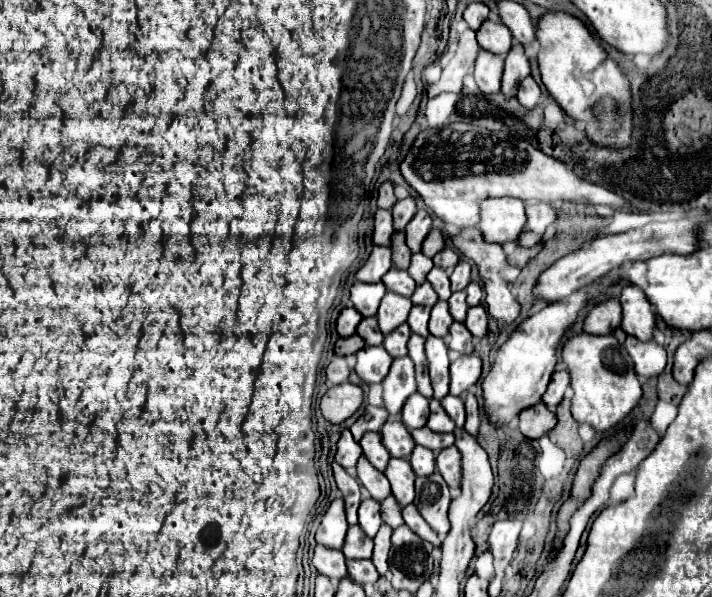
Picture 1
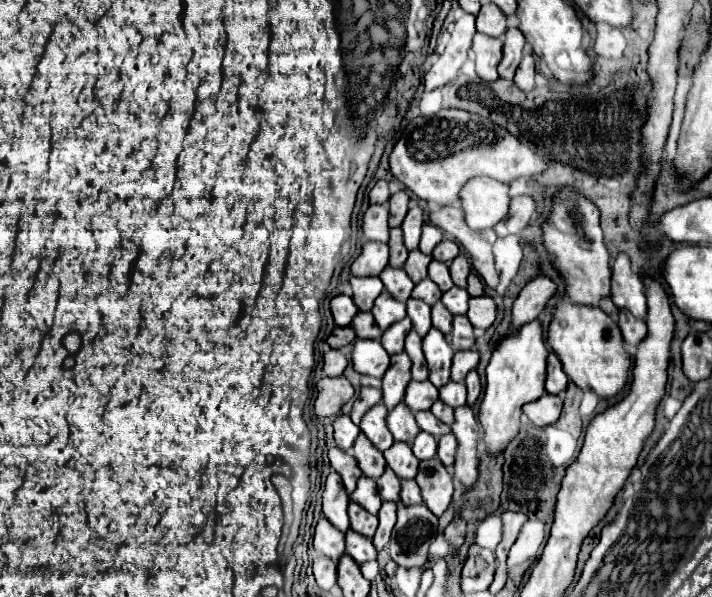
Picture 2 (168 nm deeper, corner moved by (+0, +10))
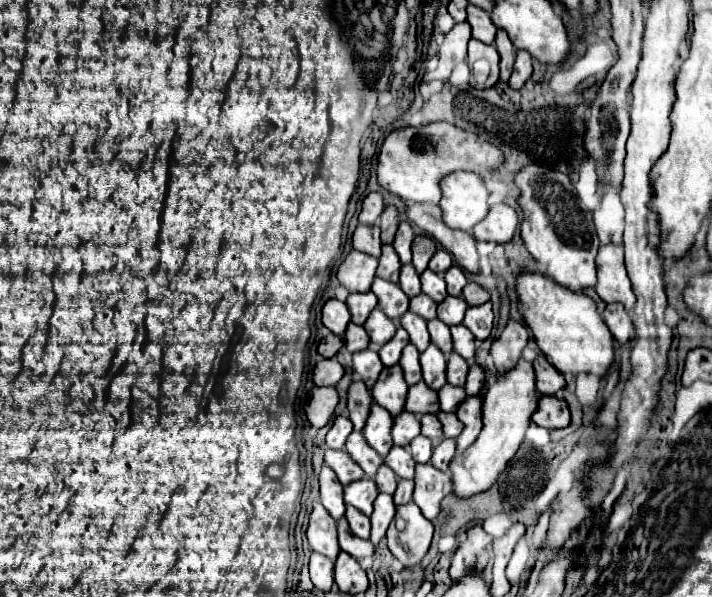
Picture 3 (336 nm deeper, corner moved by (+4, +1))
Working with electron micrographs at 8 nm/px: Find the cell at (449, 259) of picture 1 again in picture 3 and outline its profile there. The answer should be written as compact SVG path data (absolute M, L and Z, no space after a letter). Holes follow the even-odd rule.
M436 251L434 257L430 259L430 269L436 273L444 273L452 267L452 257L448 251Z

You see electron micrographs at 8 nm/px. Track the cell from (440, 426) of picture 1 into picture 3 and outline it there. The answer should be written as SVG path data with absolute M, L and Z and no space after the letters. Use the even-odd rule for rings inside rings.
M438 411L438 417L440 417L440 421L442 421L442 425L444 425L444 435L446 437L458 437L460 433L462 433L462 423L460 423L460 419L456 417L456 413L444 413L444 411Z

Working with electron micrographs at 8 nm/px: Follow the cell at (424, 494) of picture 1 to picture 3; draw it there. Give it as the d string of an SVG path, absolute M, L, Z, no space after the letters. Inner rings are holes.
M418 463L414 483L414 503L420 507L426 519L434 521L434 517L440 513L442 497L450 491L450 475L438 471L432 463Z

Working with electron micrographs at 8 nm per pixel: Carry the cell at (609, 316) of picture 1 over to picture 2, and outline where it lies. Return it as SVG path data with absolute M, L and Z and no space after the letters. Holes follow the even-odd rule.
M562 188L556 194L552 214L542 228L544 228L544 246L548 248L548 254L554 258L554 266L564 276L568 298L574 304L584 306L598 306L602 298L608 298L612 266L610 266L610 252L602 242L600 214L596 206L582 194L574 192L572 188Z

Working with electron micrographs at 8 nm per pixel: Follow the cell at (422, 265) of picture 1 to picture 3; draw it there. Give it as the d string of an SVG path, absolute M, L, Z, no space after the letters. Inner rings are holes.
M404 265L400 273L400 287L408 297L420 295L420 277L412 265Z

